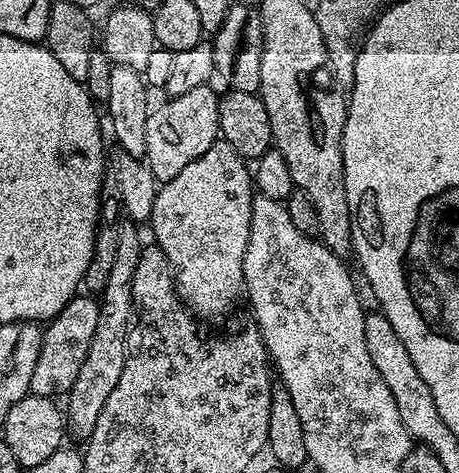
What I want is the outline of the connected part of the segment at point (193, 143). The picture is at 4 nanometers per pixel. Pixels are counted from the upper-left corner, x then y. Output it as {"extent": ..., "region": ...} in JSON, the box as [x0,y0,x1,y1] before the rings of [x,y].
{"extent":[145,84,220,183],"region":[[[210,84],[193,87],[193,91],[167,97],[164,105],[156,104],[152,108],[149,123],[145,123],[145,165],[153,171],[156,181],[162,183],[181,175],[183,168],[189,167],[193,159],[205,155],[220,136],[220,94],[211,88]]]}

